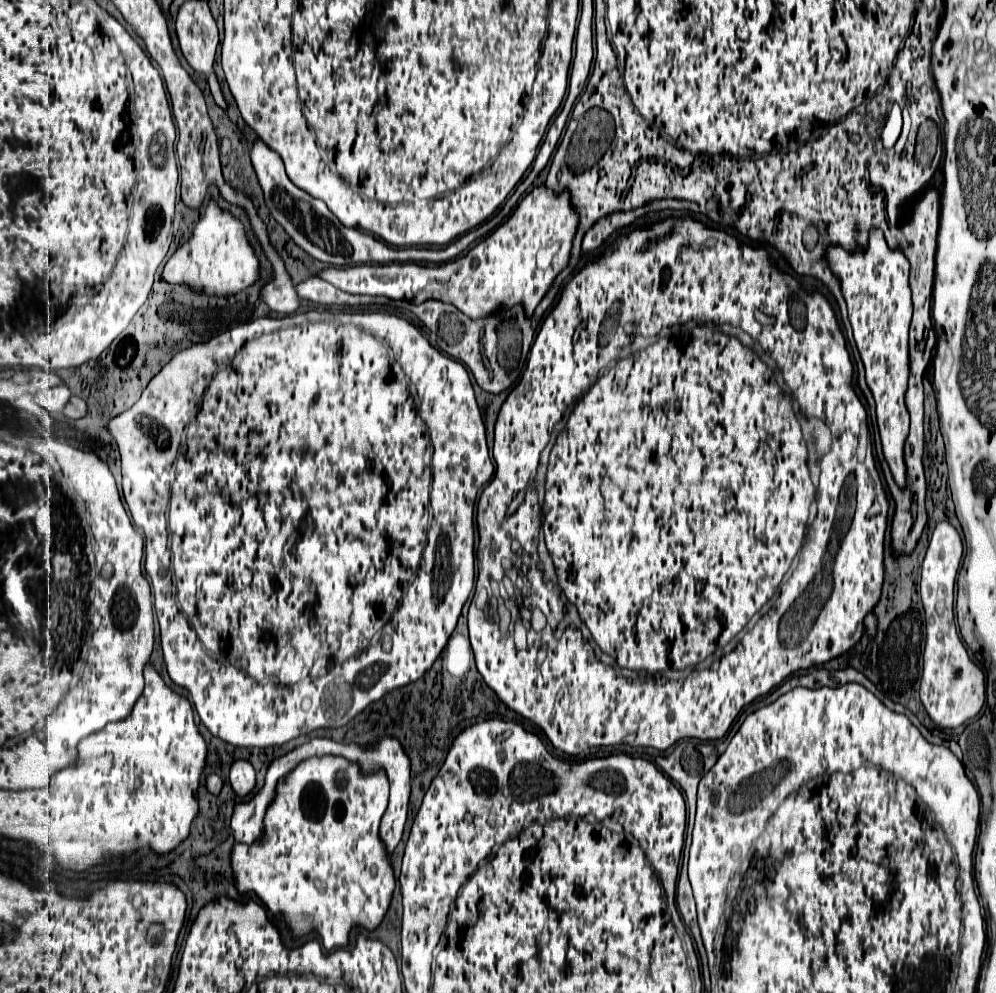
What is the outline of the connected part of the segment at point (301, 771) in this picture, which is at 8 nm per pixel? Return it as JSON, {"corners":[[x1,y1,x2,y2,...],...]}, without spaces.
{"corners":[[338,756,308,758,300,762,300,766,278,784,276,800,270,804,264,818,264,838,252,846,234,844,232,870,238,892,254,892,270,912,284,916,294,936,316,930,328,952,346,946,356,926,374,930,382,922,394,892,392,866,379,837,382,814,387,805,388,780,384,772,364,776,356,764]]}

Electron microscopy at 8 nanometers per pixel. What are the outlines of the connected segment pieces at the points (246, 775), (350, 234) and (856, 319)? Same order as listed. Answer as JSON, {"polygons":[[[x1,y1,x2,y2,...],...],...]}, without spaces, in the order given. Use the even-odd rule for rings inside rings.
{"polygons":[[[236,760,230,768,230,784,234,792,242,798,248,796,256,786,256,770,248,760]],[[582,16,582,18,580,18,578,38,576,38,576,56,574,56,574,64,572,64,567,97,561,112,556,117,556,120,552,122,552,126,550,126,550,130,548,130,548,134,546,134,544,144,542,144,540,150,538,150,538,156,536,156,536,160,534,160,530,172,527,177,519,183,513,194,497,213,485,221,484,224,470,230,468,234,464,234,462,238,458,238,456,242,452,242,452,244,448,244,448,246,444,246,444,248,390,248,388,244,376,240,372,234,360,232,360,230,356,230,356,228,346,228,346,226,342,226,340,220,322,204,322,200,312,198,308,192,304,192,304,190,300,190,298,186,292,184,290,178,288,178,286,172,284,172,284,164,282,164,280,156,278,156,274,150,268,150,262,140,256,140,254,146,252,146,250,158,252,158,254,170,256,170,256,174,258,174,258,180,260,180,262,192,264,192,266,206,268,206,268,210,272,212,272,216,284,226,284,230,288,232,288,236,290,236,304,252,308,252,312,258,316,258,316,260,320,260,320,262,326,262,326,264,332,264,332,266,346,266,346,264,388,264,388,262,434,262,434,264,440,264,440,262,454,260,458,254,462,254,466,248,470,248,472,242,484,238,484,236,488,235,503,223,512,212,512,209,514,209,513,207,518,204,526,191,532,186,535,178,544,170,546,164,548,164,548,160,550,160,550,156,552,156,552,152,556,150,556,144,558,144,562,132,564,132,564,126,566,126,570,112,572,112,572,106,574,106,578,96,580,96,580,92,584,91,584,87,590,75,592,58,594,58,592,16]],[[872,230,866,252,858,250,854,254,848,254,842,248,830,248,828,260,834,274,842,282,842,294,848,302,848,316,852,322,854,340,866,368,866,382,876,400,876,416,884,456,890,464,896,484,904,486,904,442,910,424,910,416,904,404,904,392,908,384,908,328,912,318,912,300,908,286,910,264,900,250,890,250,886,246,880,230]]]}

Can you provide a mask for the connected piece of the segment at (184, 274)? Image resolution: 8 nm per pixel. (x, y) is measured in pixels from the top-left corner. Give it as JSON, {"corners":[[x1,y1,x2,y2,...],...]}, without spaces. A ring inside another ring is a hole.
{"corners":[[210,200,204,214,196,222,192,236,182,244,164,266,164,280,170,284,188,284,194,292,208,296,232,296,260,280,260,260,248,242,246,228,230,210,222,210]]}

